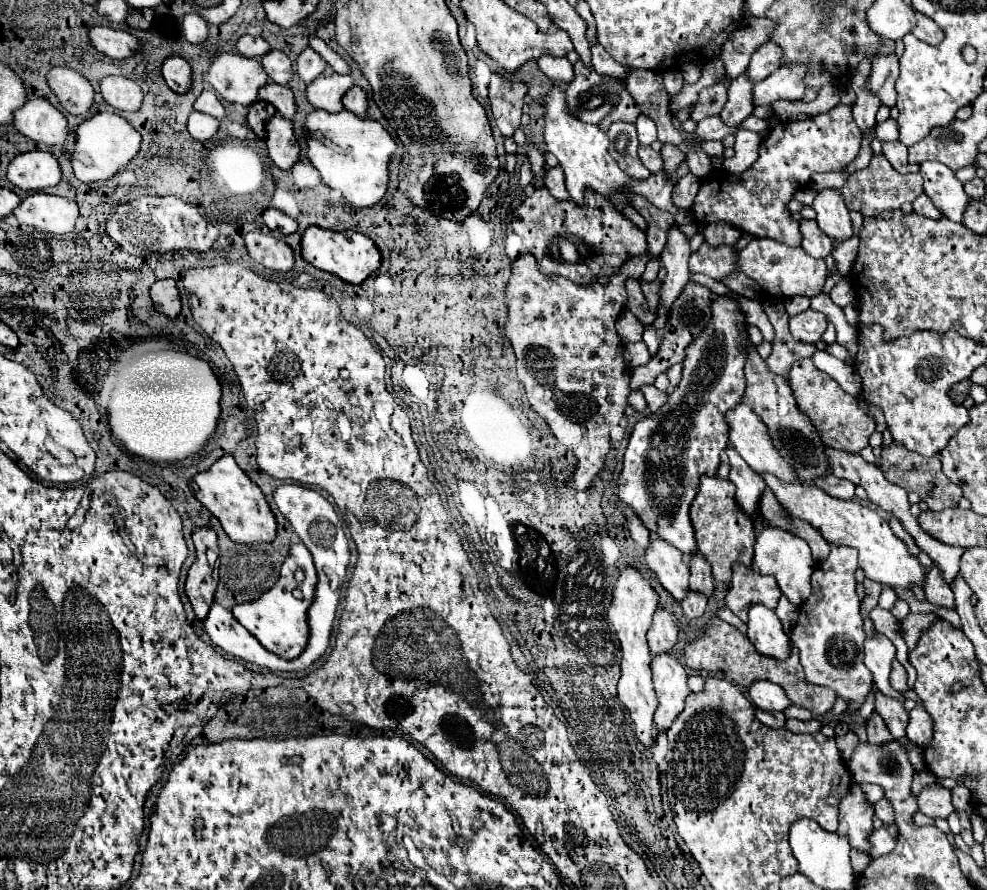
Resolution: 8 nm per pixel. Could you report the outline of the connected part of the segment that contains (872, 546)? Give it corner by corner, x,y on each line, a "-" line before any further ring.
761,473
761,477
765,479
767,487
773,491
773,495
777,497
783,511
789,517
809,523
831,545
843,545
843,547
857,549
859,551
859,567
865,571
865,575
869,579
881,581
881,585
889,585
889,587
901,585
905,589
909,589
911,583
919,583
919,585
925,583
925,573
923,573
921,563
917,559
909,557
907,545
895,537
889,523
877,511
857,503
855,499
851,499
851,501
835,499
811,483
803,483
803,485
799,481
787,483
769,473

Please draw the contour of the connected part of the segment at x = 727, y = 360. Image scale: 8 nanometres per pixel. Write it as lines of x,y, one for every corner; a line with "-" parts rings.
719,295
711,301
709,323
705,325
703,333
695,337
685,349
687,357
683,361
681,383
673,389
673,393
663,403
663,407
659,407
657,413
637,421
623,455
623,469
617,479
615,495
635,511
635,515
643,521
643,525
653,535
677,547
685,559
689,559
697,551
695,531
689,519
689,507
699,491
699,477
701,475
713,477
717,473
719,455
727,447
725,413
733,409
743,399
745,393
743,367
747,359
747,341
749,341
747,327
749,323
745,321
745,313
741,311
739,303
733,297

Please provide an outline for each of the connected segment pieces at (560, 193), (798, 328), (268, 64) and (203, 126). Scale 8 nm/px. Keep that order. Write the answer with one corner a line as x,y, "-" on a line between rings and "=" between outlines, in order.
559,167
547,169
545,187
549,189
549,193
551,193
557,201
567,201
567,189
565,189
565,185
563,185
563,171
561,171
=
807,309
807,311
791,317
789,329
795,339
805,341
805,343
817,343
827,329
827,317
819,311
=
271,49
269,53
265,53
261,57
261,65
263,65
265,73
271,77
271,81
275,81
279,85
285,85
293,75
289,57
283,51
277,51
277,49
=
193,111
189,115
187,129
189,129
191,137
197,139
197,141
211,139
217,133
217,127
219,127
219,121
211,115
205,115
205,113
199,113
199,111

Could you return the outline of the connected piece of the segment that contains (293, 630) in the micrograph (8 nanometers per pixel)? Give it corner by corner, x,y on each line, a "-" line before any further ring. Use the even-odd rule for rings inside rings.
303,543
291,545
289,557
285,559
285,563
281,567
281,575
279,575
277,583
267,593
263,593
263,597
259,597
257,601
249,601
245,605
235,605
231,609
231,613
267,651
271,651
283,659
299,657
299,653
307,647
307,637
309,637
307,605
311,605
311,597
315,595
315,581
317,581
317,573
315,573
313,561
311,561
311,553
307,553
307,547
-
297,569
305,571
303,583
295,583

